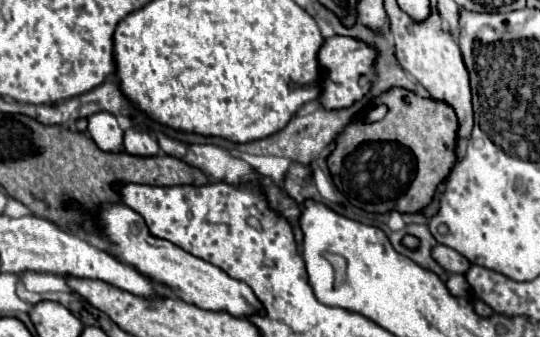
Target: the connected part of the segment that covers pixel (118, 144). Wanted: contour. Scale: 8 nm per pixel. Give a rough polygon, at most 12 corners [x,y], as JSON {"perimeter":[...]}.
{"perimeter":[[92,114],[88,134],[100,150],[124,152],[114,114]]}

